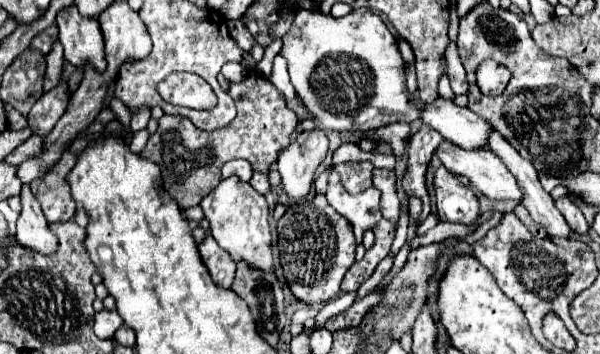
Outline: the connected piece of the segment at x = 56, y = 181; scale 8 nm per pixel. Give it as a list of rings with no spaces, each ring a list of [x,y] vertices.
[[[64,152],[62,158],[46,172],[38,182],[32,182],[32,194],[42,204],[42,212],[48,222],[64,222],[70,220],[76,212],[76,204],[70,198],[70,190],[66,184],[66,174],[72,170],[76,154]]]

